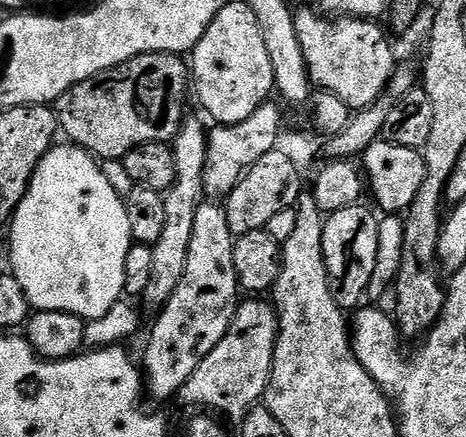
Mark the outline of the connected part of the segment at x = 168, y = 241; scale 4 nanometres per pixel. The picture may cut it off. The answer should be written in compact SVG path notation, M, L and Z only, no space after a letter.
M192 116L185 117L171 147L176 179L164 194L165 224L162 234L151 246L154 261L150 268L150 284L146 284L142 295L142 301L152 312L164 309L170 296L174 296L174 288L182 284L182 272L186 272L186 256L190 256L190 236L194 234L194 216L204 194L204 161L208 151L208 134L203 124Z

